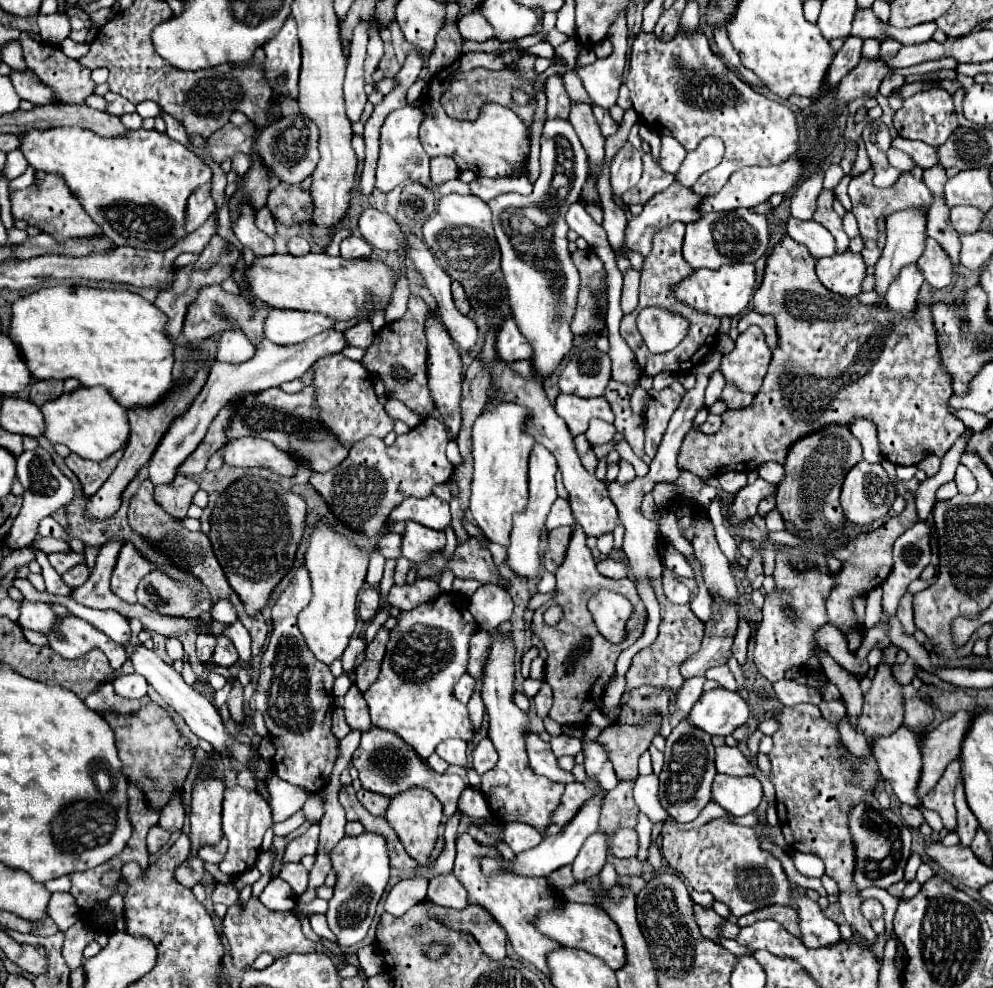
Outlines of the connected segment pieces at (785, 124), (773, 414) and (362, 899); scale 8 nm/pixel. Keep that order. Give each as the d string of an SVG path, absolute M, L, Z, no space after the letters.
M681 27L677 29L677 35L669 41L659 39L655 33L639 33L633 39L631 45L631 57L629 57L629 71L627 71L627 87L631 91L631 101L633 109L637 111L639 119L659 135L669 133L673 135L685 149L695 149L703 137L715 135L725 143L725 157L721 163L701 175L697 183L691 187L699 195L713 195L717 193L731 173L739 171L741 167L749 165L761 165L761 167L771 167L785 163L789 155L797 151L799 143L799 131L797 131L797 121L793 111L779 103L771 101L769 97L753 91L745 81L741 81L725 63L721 57L717 57L711 47L707 37L701 31L683 31Z
M783 235L781 241L773 247L773 251L767 255L767 265L765 265L765 273L763 273L763 281L759 285L759 289L753 293L753 309L755 311L761 311L761 313L769 313L775 317L777 321L777 329L779 329L779 347L773 351L773 359L771 359L771 365L769 365L769 371L763 379L763 385L759 389L759 393L755 395L753 403L745 409L727 409L723 413L723 425L717 433L713 435L705 435L697 429L691 429L685 439L683 439L683 445L681 445L681 453L679 453L679 467L685 469L685 471L691 471L695 475L699 475L701 479L707 479L709 475L721 475L725 471L751 471L767 461L777 461L777 463L785 463L785 455L787 455L787 449L801 437L801 435L807 435L807 433L813 433L813 431L819 431L821 427L829 425L829 423L851 423L855 417L867 417L871 421L877 423L877 435L879 435L879 449L881 449L881 455L885 459L889 459L891 463L895 465L917 465L921 459L929 457L929 455L937 455L937 457L943 457L951 445L961 437L961 433L965 433L965 425L953 417L947 409L947 399L951 397L953 393L953 385L951 385L951 375L945 373L945 367L941 363L941 357L939 357L939 343L937 343L937 333L935 333L935 325L933 325L933 317L931 317L931 311L927 307L923 309L917 309L913 311L913 315L909 317L899 317L899 315L893 315L893 311L889 311L887 307L871 307L871 305L859 305L857 299L849 299L849 297L841 297L829 289L825 289L821 285L821 281L817 279L815 275L815 259L809 255L809 251L801 245L801 243L795 243L793 239L789 239L789 235Z
M361 833L357 837L343 837L331 849L331 863L337 871L337 885L329 899L327 923L337 937L339 947L351 947L365 939L375 917L375 907L389 881L389 855L385 839L375 833Z

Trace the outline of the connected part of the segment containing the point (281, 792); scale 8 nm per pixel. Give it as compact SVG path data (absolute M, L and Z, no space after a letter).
M273 769L267 771L265 783L267 783L269 793L271 793L269 805L271 805L272 817L275 823L285 821L293 813L297 813L309 797L309 793L301 791L301 787L293 787L291 783L285 783L285 781L277 779L277 775L273 775Z

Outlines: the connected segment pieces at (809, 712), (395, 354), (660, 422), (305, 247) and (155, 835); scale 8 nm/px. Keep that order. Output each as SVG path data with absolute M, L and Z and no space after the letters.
M801 703L795 707L785 707L781 713L777 713L777 721L781 727L773 735L775 747L769 753L769 759L773 765L771 783L775 785L775 791L777 791L777 813L779 813L779 825L783 829L783 835L791 849L801 851L801 853L813 853L825 863L825 873L829 877L833 877L839 885L839 891L841 891L839 903L841 903L845 921L851 925L853 931L857 931L863 939L867 939L869 945L873 945L877 941L877 935L871 929L871 923L861 915L861 911L859 911L861 899L855 895L857 893L857 887L853 883L855 855L853 855L853 845L851 845L849 831L847 831L847 815L849 815L851 805L857 799L863 799L867 791L873 793L875 779L879 775L877 763L873 757L869 757L867 761L861 761L861 759L853 757L849 751L845 751L841 747L837 727L831 725L829 721L825 721L819 707L815 707L815 705Z
M411 297L405 317L387 323L381 331L377 331L371 347L365 351L365 357L361 359L361 365L367 371L377 373L383 379L387 397L403 401L409 409L413 409L421 417L429 417L435 411L435 403L433 397L429 395L429 385L427 385L425 319L429 319L429 315L433 315L429 305L421 297Z
M669 387L655 391L649 391L649 407L643 417L643 429L645 434L645 453L652 459L657 453L657 447L667 431L669 419L675 413L675 409L681 403L681 395L671 391Z
M301 235L291 237L287 245L289 245L289 253L291 253L291 255L295 255L295 257L309 253L309 243L307 243L307 239L303 239Z
M159 823L153 825L153 827L149 829L149 835L147 835L147 847L149 847L149 853L159 851L169 839L171 839L171 833L169 833L169 831L161 829Z

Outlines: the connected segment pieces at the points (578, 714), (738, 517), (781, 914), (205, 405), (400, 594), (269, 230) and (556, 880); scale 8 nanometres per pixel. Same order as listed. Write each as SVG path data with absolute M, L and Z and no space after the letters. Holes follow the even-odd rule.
M575 523L573 525L573 535L567 547L567 555L561 563L561 567L557 569L557 595L545 603L543 607L539 607L533 613L533 621L531 621L531 633L543 643L543 647L549 653L547 665L545 665L545 679L553 689L553 707L549 711L549 717L555 719L561 725L587 725L587 717L595 707L601 707L603 701L603 685L609 681L609 677L615 673L615 661L619 657L619 653L623 649L627 649L629 645L633 645L637 641L637 637L641 637L641 633L637 635L629 635L629 641L621 641L621 643L611 643L607 641L599 631L597 625L591 619L591 613L587 609L587 601L597 595L599 589L611 589L615 593L621 593L623 597L627 597L635 611L645 611L635 583L633 579L605 579L597 567L595 567L595 559L591 555L591 549L587 547L587 535L581 531L581 525ZM551 605L561 605L563 607L563 619L557 625L547 625L543 621L543 613L551 607Z
M759 477L753 485L747 485L737 493L737 497L729 509L729 517L733 521L745 521L747 517L753 517L757 513L759 501L765 499L767 495L771 495L773 491L775 491L775 485L771 485Z
M769 905L765 909L759 909L759 911L753 911L745 917L739 917L739 925L753 925L761 919L775 919L777 923L781 923L791 935L797 935L801 937L801 931L797 927L797 911L791 911L793 907L783 907L783 905Z
M329 329L325 333L319 333L311 339L307 339L305 343L297 343L297 345L289 345L289 347L275 345L269 339L263 339L261 343L255 345L257 351L255 351L253 359L237 363L237 365L215 361L203 391L197 395L197 399L191 403L191 407L185 411L185 415L181 415L181 419L173 419L173 423L169 425L169 431L165 431L165 435L161 437L161 443L157 445L153 459L149 459L147 467L149 467L149 479L153 481L153 485L173 481L177 467L197 449L197 445L205 437L205 431L209 429L209 423L215 419L217 411L223 409L233 397L237 397L245 391L263 391L269 387L279 387L285 381L293 381L293 379L301 377L317 359L331 355L331 353L339 353L345 345L347 343L343 339L343 333Z
M419 577L413 585L391 587L389 599L391 599L393 607L407 611L407 609L413 609L421 603L427 603L429 599L437 599L439 593L441 593L441 589L435 579L421 579Z
M267 207L259 209L259 213L257 213L257 217L255 217L255 223L257 223L257 227L259 227L265 235L275 237L275 233L277 233L277 229L275 229L275 219L273 219L273 215L269 213Z
M565 865L557 871L553 871L549 877L549 883L553 883L553 887L571 887L571 885L577 885L577 879L573 879L573 867L571 865Z

